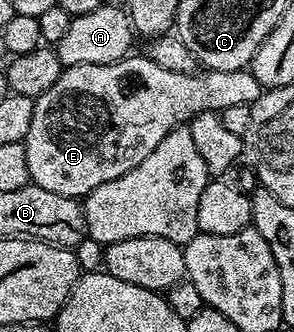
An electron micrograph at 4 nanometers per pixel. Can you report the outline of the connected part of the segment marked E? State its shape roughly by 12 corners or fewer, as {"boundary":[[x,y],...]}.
{"boundary":[[66,67],[22,141],[82,200],[176,126],[250,106],[250,69]]}

